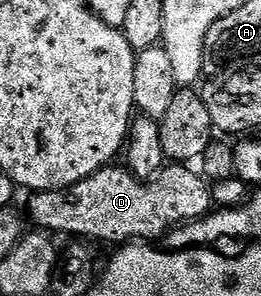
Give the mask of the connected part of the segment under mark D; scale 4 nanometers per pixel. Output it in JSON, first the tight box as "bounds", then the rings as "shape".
{"bounds":[28,162,214,246],"shape":[[[173,162],[162,168],[156,182],[143,182],[128,167],[117,167],[100,168],[70,188],[32,193],[28,197],[28,219],[33,219],[37,223],[34,225],[46,234],[62,232],[85,242],[102,240],[112,246],[124,246],[130,242],[160,241],[174,228],[202,220],[214,207],[213,194],[205,177],[200,171],[193,169],[192,172],[189,169],[192,167],[184,163]]]}

